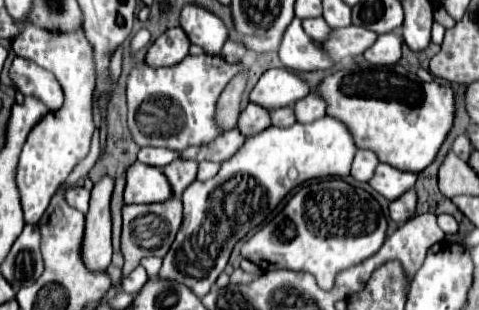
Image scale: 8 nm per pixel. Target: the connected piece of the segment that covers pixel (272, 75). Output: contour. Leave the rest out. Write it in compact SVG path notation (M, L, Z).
M270 69L250 91L248 101L264 109L278 109L294 105L300 97L306 97L308 93L310 87L298 75L290 73L288 69Z

